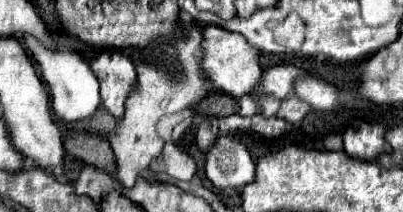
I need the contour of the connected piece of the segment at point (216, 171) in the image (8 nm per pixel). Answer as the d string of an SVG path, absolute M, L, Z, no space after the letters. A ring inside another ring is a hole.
M225 134L207 154L207 178L217 190L237 190L255 180L255 164L249 150L231 134Z

